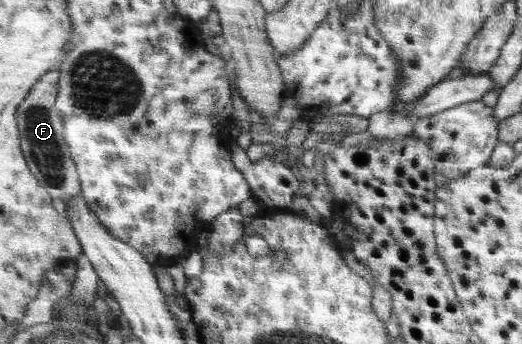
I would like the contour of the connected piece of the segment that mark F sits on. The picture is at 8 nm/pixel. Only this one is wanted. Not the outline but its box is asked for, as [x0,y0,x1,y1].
[18,67,83,205]

